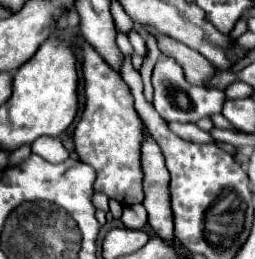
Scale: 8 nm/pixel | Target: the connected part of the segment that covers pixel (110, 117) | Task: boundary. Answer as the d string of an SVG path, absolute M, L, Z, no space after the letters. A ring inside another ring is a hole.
M77 35L77 45L83 51L83 91L85 91L85 111L73 131L75 151L79 161L91 165L97 173L93 183L95 191L105 193L111 199L121 201L121 205L133 205L143 201L141 191L141 167L139 149L143 141L143 123L133 107L133 95L123 79L99 57L99 53Z

